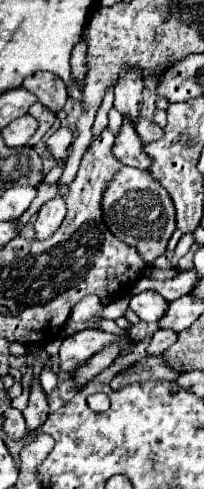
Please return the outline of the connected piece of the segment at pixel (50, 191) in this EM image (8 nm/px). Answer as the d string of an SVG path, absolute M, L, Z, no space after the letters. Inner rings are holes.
M45 181L41 182L37 188L37 195L28 210L23 213L23 226L31 220L31 216L38 213L40 207L48 200L60 196L60 189L62 185L58 182L55 184L49 184Z

